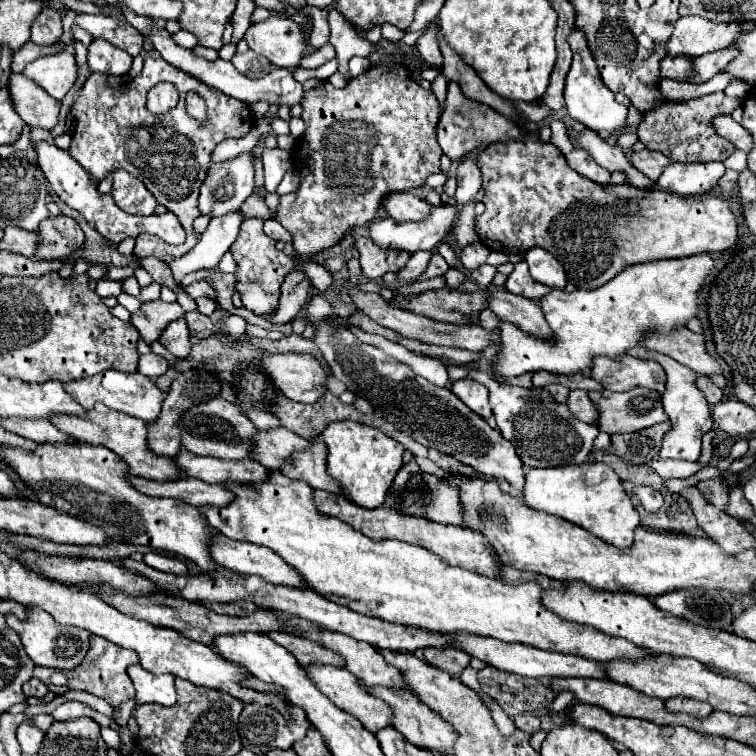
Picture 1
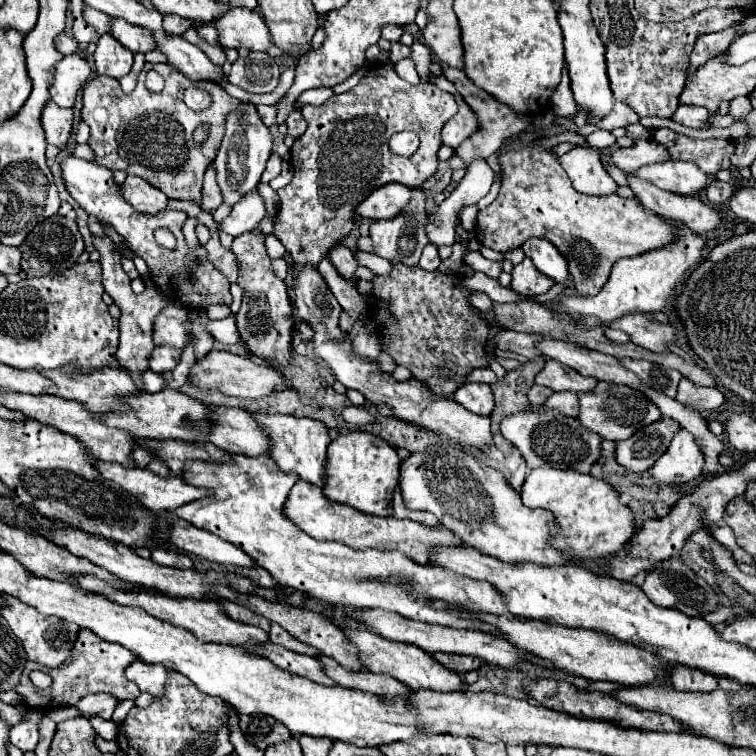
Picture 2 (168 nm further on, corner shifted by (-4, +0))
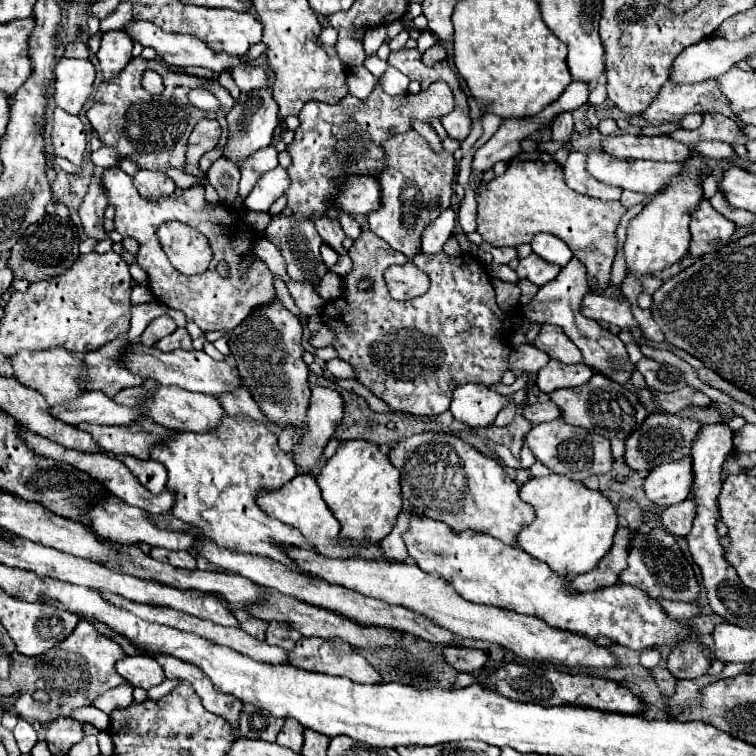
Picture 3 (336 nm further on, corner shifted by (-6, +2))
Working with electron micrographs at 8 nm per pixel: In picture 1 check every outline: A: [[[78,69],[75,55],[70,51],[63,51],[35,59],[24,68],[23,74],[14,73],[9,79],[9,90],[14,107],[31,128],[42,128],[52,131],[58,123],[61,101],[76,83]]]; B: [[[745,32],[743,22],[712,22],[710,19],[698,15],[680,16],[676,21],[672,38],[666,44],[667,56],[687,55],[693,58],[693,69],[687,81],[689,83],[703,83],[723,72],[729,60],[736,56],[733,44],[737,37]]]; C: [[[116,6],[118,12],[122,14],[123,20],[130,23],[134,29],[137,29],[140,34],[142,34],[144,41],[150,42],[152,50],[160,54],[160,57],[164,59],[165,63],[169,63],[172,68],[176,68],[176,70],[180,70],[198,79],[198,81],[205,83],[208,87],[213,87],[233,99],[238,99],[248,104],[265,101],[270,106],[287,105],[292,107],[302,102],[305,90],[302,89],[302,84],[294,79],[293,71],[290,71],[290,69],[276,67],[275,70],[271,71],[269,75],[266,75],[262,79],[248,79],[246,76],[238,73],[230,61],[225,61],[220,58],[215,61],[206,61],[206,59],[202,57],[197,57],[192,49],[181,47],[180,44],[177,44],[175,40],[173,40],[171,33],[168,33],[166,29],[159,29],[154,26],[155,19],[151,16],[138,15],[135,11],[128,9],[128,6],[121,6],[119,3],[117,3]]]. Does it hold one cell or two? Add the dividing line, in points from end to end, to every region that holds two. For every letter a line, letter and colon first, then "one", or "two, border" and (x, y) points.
A: two, border (22, 74), (31, 78), (50, 95), (60, 101)
B: two, border (732, 46), (729, 45), (726, 48), (701, 54), (693, 58)
C: one

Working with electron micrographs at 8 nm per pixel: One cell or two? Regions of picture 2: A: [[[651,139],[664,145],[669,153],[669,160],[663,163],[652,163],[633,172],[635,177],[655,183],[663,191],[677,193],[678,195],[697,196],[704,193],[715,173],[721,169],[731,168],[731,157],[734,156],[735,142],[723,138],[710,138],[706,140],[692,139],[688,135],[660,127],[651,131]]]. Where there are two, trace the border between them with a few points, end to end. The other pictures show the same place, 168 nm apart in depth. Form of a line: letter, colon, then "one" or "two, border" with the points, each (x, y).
A: two, border (669, 158), (693, 162), (711, 177)

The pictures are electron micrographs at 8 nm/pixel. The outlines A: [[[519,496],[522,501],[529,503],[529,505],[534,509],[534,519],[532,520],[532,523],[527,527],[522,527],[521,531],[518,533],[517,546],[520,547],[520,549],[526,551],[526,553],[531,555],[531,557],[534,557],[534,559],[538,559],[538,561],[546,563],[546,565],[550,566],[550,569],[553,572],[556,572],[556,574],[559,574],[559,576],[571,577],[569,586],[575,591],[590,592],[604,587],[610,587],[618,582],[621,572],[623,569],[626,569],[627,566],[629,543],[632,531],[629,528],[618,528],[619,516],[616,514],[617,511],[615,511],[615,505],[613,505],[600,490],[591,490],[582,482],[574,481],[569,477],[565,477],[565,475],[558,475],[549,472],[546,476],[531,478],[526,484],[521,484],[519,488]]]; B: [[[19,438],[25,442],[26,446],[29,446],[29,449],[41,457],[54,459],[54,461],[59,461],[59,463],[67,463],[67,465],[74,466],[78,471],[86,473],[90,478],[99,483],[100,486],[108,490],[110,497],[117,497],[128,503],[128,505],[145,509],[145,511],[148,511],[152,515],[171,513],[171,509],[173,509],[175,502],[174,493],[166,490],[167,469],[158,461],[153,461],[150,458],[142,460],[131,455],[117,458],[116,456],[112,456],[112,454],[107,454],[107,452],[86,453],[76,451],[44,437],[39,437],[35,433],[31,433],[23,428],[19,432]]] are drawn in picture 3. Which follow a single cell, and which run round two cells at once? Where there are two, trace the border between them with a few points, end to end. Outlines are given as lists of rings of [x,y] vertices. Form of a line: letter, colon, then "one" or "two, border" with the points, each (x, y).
A: two, border (619, 529), (614, 534), (609, 550), (595, 567), (571, 577)
B: two, border (121, 458), (120, 460), (125, 466), (151, 492), (158, 493), (165, 490)

